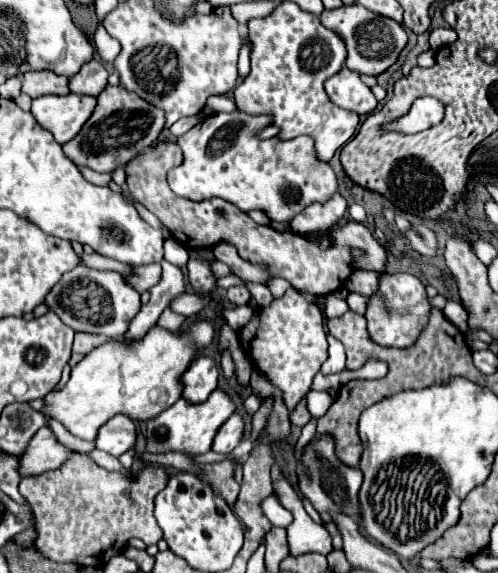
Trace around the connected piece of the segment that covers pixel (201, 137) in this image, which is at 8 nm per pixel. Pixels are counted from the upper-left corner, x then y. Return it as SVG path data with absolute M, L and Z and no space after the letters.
M236 107L232 113L216 113L206 117L200 125L178 137L176 141L184 151L184 163L168 173L168 183L174 193L192 201L220 197L234 203L242 211L260 209L272 221L292 221L292 217L298 215L308 203L328 199L328 195L336 191L336 173L330 163L318 159L314 141L310 137L296 137L290 141L260 139L258 133L268 125L272 125L270 115L250 115Z

